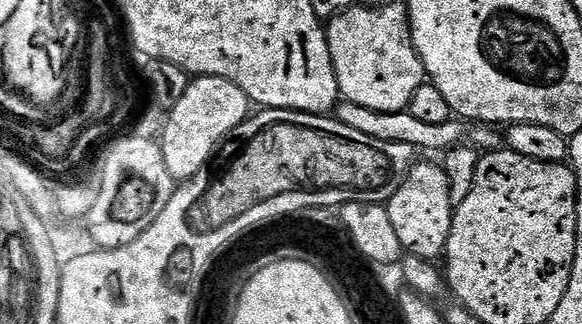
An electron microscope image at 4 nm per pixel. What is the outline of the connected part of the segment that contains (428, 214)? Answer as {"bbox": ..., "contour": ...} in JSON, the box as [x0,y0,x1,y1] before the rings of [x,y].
{"bbox":[385,162,456,261],"contour":[[[416,162],[397,193],[393,193],[385,206],[406,254],[435,261],[438,260],[438,255],[440,258],[446,252],[456,207],[450,203],[449,177],[438,162]]]}

